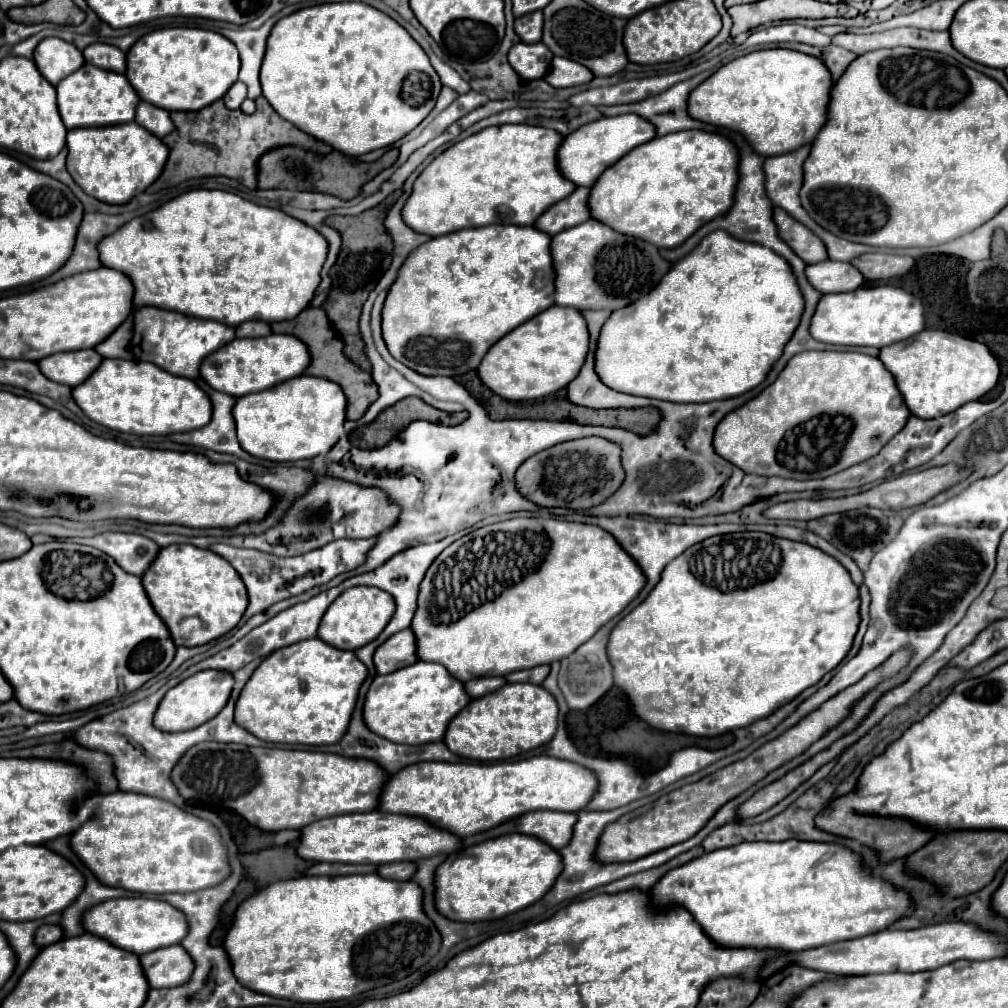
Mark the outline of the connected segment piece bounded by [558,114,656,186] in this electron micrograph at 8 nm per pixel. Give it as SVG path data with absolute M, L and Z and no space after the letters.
M622 114L614 118L600 118L596 122L590 122L578 130L574 130L570 136L564 138L560 150L558 150L558 166L566 178L574 180L576 186L594 186L600 174L616 164L622 156L626 156L632 148L650 142L656 136L654 126L646 122L644 118L638 118L638 114Z

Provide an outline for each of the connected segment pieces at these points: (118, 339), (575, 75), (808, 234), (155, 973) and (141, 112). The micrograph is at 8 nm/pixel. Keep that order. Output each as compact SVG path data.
M132 318L124 322L114 334L110 334L110 338L100 342L96 346L96 352L102 354L104 358L130 358L130 354L124 354L128 348L130 336L132 336Z
M556 56L552 60L552 68L544 76L544 80L554 88L588 84L592 78L594 78L594 74L586 66L582 66L574 60L568 60L568 58L560 58L560 56Z
M774 208L774 222L778 226L780 238L804 260L804 262L824 262L826 246L824 242L798 220L790 218L782 208Z
M180 944L148 952L140 958L150 988L180 986L194 970L194 960Z
M140 102L136 108L136 122L146 128L148 132L152 132L158 138L164 138L166 134L170 134L174 130L174 124L170 120L170 112L162 110L158 106L152 106L148 102Z

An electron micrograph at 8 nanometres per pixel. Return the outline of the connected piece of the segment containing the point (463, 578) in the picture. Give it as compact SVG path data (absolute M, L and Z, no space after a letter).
M512 518L504 522L496 522L484 528L478 528L454 544L450 544L428 568L422 584L420 584L420 596L418 596L418 610L412 620L412 630L416 634L416 646L418 646L418 658L426 662L438 662L444 664L454 678L460 682L468 682L472 678L480 676L506 676L516 670L534 668L540 664L550 664L554 660L564 658L566 654L572 654L582 642L588 642L606 622L610 622L614 616L618 616L646 586L646 576L642 574L642 568L618 546L618 540L612 538L610 532L602 530L596 524L582 524L582 522L566 522L556 518Z

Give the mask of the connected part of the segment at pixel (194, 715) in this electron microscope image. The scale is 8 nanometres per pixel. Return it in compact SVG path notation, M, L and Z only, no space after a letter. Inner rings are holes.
M200 670L198 674L182 680L178 686L166 692L154 714L154 726L166 732L182 732L204 724L214 714L218 714L222 706L226 706L232 686L234 686L234 674L226 674L224 670Z

